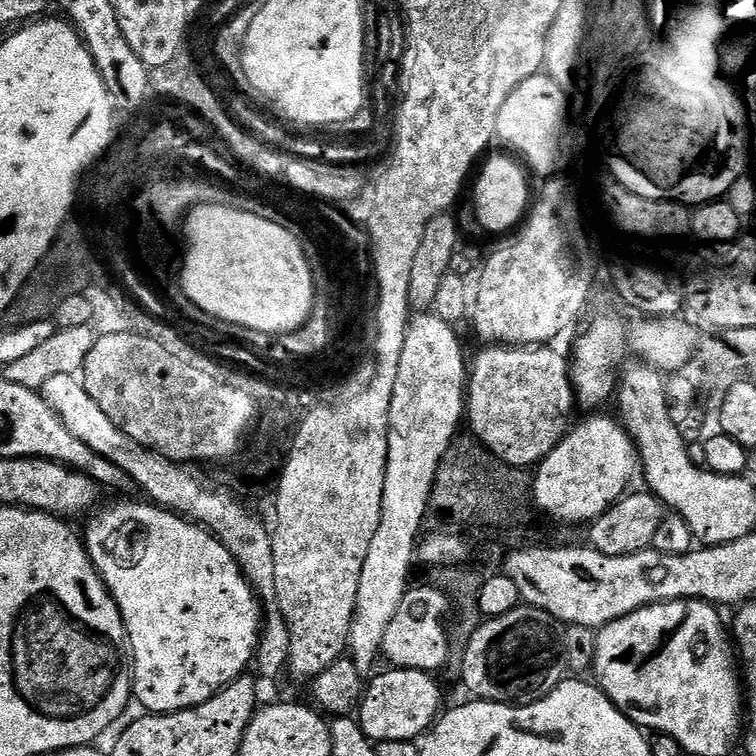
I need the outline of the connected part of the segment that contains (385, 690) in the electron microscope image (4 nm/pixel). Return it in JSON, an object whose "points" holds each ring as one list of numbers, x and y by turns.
{"points":[[397,668,387,670,372,684,372,689,363,693,358,705,358,723,360,731,373,742,416,742,435,725,441,715,440,688,433,677,426,672,413,672,410,669]]}

